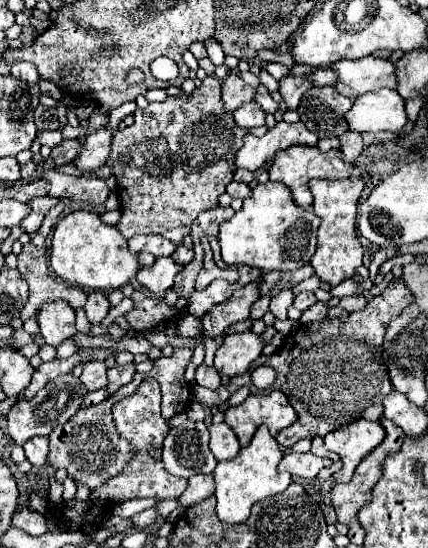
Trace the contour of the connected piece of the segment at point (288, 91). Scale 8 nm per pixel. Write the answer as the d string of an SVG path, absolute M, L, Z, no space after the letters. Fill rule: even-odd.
M288 75L288 77L280 79L280 95L282 95L282 99L284 99L284 103L288 105L290 111L294 111L298 107L300 97L310 87L312 85L310 85L310 81L306 77L292 77L292 75Z

